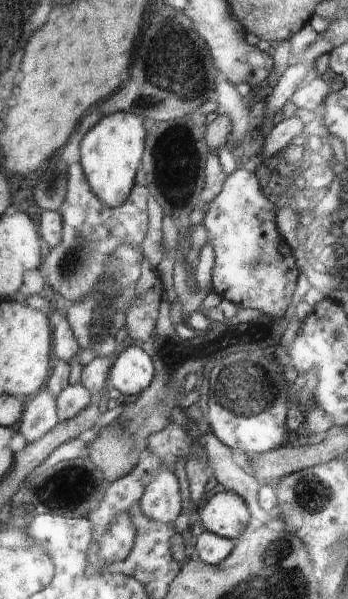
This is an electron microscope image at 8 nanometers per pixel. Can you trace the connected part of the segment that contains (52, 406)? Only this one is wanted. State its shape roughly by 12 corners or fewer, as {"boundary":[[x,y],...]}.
{"boundary":[[45,389],[17,424],[28,443],[59,422],[57,403]]}

